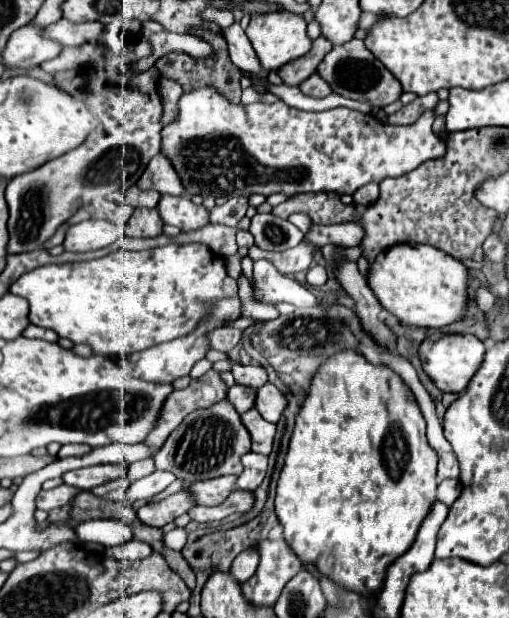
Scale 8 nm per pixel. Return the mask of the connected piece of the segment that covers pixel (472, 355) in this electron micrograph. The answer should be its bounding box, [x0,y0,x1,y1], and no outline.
[419,335,485,393]

